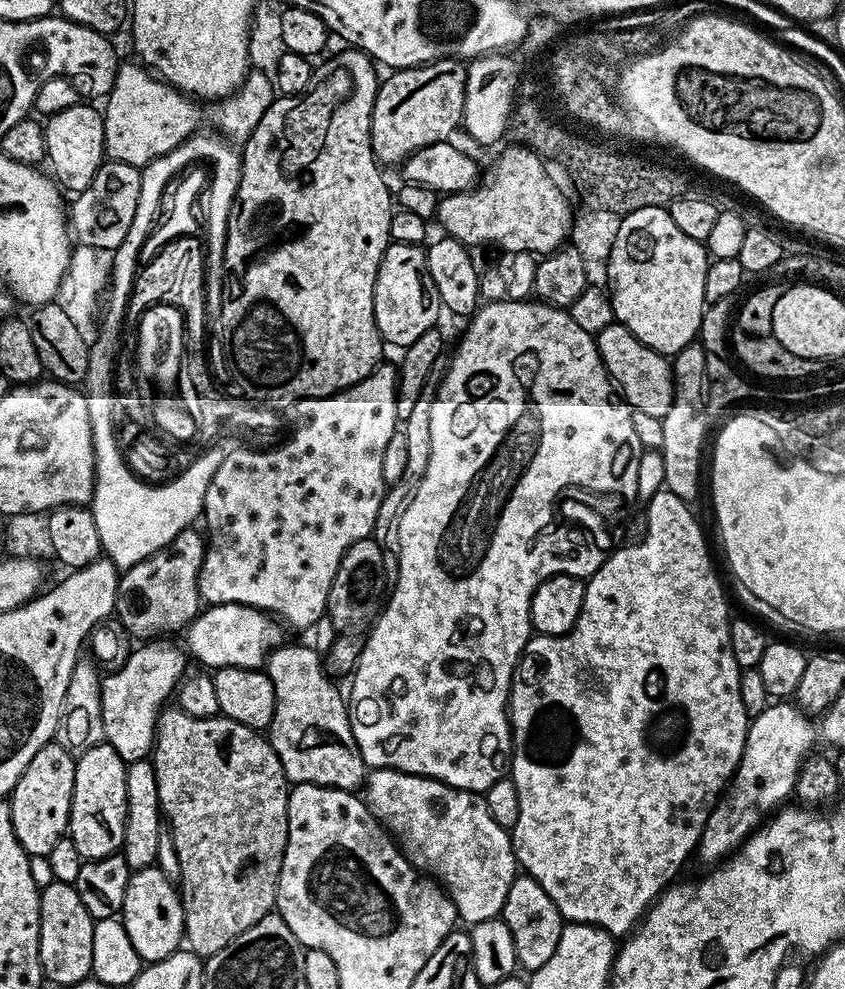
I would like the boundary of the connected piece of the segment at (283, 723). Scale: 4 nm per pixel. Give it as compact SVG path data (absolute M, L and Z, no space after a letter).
M285 642L272 649L266 661L266 671L274 686L274 718L270 729L272 749L282 762L284 776L293 785L317 784L327 788L340 788L343 792L359 789L366 780L366 765L354 742L352 723L348 717L348 704L335 688L333 677L324 671L321 653L314 647Z

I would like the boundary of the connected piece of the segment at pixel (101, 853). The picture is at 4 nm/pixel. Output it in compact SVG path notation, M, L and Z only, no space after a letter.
M107 742L95 744L76 756L74 794L67 835L84 860L115 856L124 847L126 826L126 762Z

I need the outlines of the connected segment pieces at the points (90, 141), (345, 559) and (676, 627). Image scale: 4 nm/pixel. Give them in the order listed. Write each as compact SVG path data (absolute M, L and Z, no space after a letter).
M77 102L47 117L44 141L48 147L47 163L52 163L51 175L65 189L71 184L89 187L100 165L106 160L104 154L104 118L88 104Z
M371 538L354 542L354 546L350 546L342 554L342 562L338 562L334 582L330 582L326 613L333 622L337 633L359 629L361 627L359 624L367 616L372 618L379 613L382 607L381 600L386 592L386 584L384 588L384 556L386 556L385 549Z
M661 490L654 495L647 497L648 504L648 525L644 528L644 537L637 544L632 544L629 548L623 546L617 547L609 556L605 564L598 569L593 576L587 577L584 585L584 597L582 598L582 610L578 614L578 622L564 636L541 636L533 635L529 639L527 646L524 648L524 654L520 658L520 663L516 665L516 670L512 674L512 690L508 698L508 707L510 709L510 723L512 725L512 754L510 757L510 778L514 786L518 786L518 822L510 829L512 838L512 849L516 851L517 865L527 875L533 876L550 894L554 906L558 906L560 915L565 921L573 924L593 924L602 930L609 932L614 938L627 937L628 933L636 927L644 918L644 913L651 908L656 897L669 887L677 879L680 867L688 860L688 855L697 851L700 835L708 821L708 814L712 810L712 805L719 800L724 789L728 787L736 767L740 765L740 759L746 746L748 737L748 726L750 718L742 706L742 698L738 695L738 678L740 677L740 667L734 662L734 654L730 650L730 615L728 616L728 600L724 597L724 588L720 585L720 580L716 577L716 572L712 569L712 556L708 553L708 544L704 541L704 532L700 529L698 521L692 517L689 501L678 498L678 494Z

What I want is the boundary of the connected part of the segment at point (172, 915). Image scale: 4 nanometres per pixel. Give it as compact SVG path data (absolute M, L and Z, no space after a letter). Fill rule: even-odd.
M158 866L135 869L128 877L122 923L141 961L166 959L181 947L184 940L184 901L175 887L177 885Z

